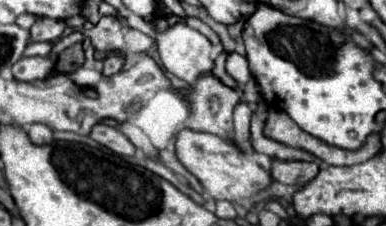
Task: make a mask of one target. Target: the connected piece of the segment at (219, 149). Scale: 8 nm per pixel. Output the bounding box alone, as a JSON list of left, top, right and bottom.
[175,128,271,202]

